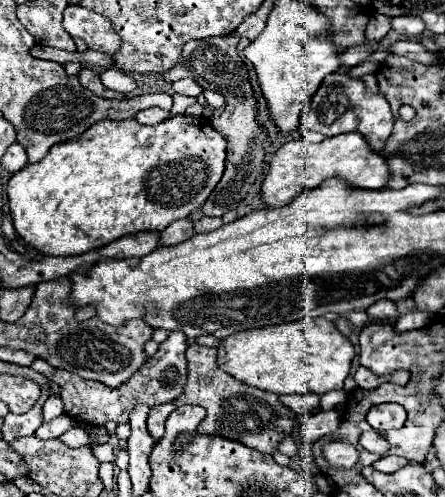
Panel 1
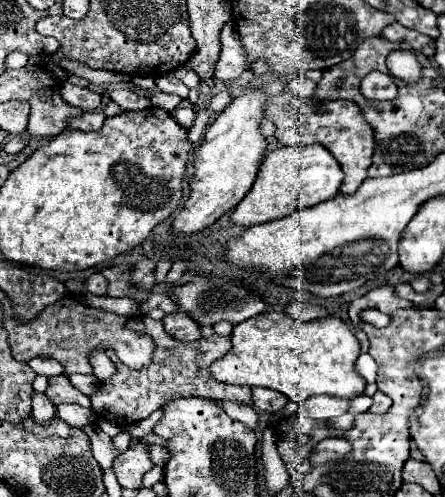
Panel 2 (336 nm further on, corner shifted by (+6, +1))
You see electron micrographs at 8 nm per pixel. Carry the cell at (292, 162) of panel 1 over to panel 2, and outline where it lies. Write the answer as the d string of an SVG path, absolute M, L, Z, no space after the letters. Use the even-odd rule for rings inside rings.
M322 145L278 147L270 151L262 161L252 189L232 211L232 221L236 225L252 227L264 221L286 217L296 209L312 207L332 199L334 195L340 193L342 183L344 183L344 173L340 169L340 163L334 159L330 151L326 151L326 147Z

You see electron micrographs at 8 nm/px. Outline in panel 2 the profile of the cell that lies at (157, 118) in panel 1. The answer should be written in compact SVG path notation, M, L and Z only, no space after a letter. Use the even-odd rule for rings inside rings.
M96 111L96 113L86 113L82 115L80 119L72 119L70 127L74 129L82 129L82 131L92 131L92 129L100 129L102 123L104 123L106 115L102 111Z

